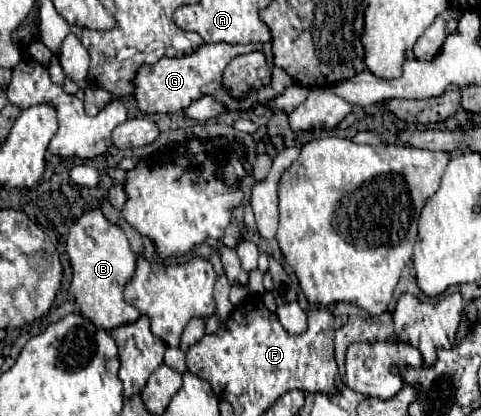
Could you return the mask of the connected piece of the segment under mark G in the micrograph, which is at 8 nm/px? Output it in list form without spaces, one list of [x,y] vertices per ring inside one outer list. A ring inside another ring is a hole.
[[[203,43],[195,53],[179,57],[179,59],[169,59],[163,57],[161,61],[153,65],[143,65],[139,67],[137,75],[133,77],[133,97],[137,101],[137,107],[141,113],[175,113],[181,109],[187,109],[195,99],[199,99],[203,93],[209,93],[217,97],[221,103],[225,103],[233,111],[249,111],[253,109],[255,103],[263,103],[285,91],[289,85],[293,85],[293,79],[279,67],[273,65],[273,55],[271,55],[271,43],[249,43],[249,45],[229,45],[229,43]],[[251,51],[261,51],[267,57],[267,65],[271,67],[271,83],[259,89],[251,89],[245,93],[243,101],[237,103],[229,97],[229,91],[223,91],[223,71],[229,65],[229,61],[237,55],[245,55]]]

